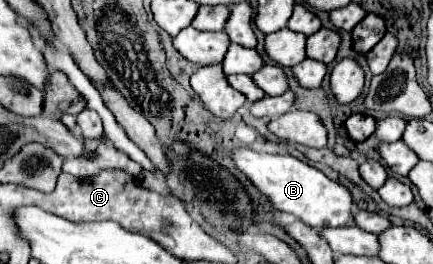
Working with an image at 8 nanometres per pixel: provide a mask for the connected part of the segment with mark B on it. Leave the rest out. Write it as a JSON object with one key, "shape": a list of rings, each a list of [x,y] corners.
{"shape":[[[234,149],[230,159],[240,169],[240,173],[248,177],[252,187],[256,187],[258,193],[268,199],[268,203],[274,209],[290,213],[300,221],[304,221],[306,225],[312,225],[314,229],[342,227],[348,225],[354,217],[352,213],[354,201],[350,191],[344,185],[330,181],[316,167],[292,155],[272,155],[272,153],[256,153],[252,149]]]}

